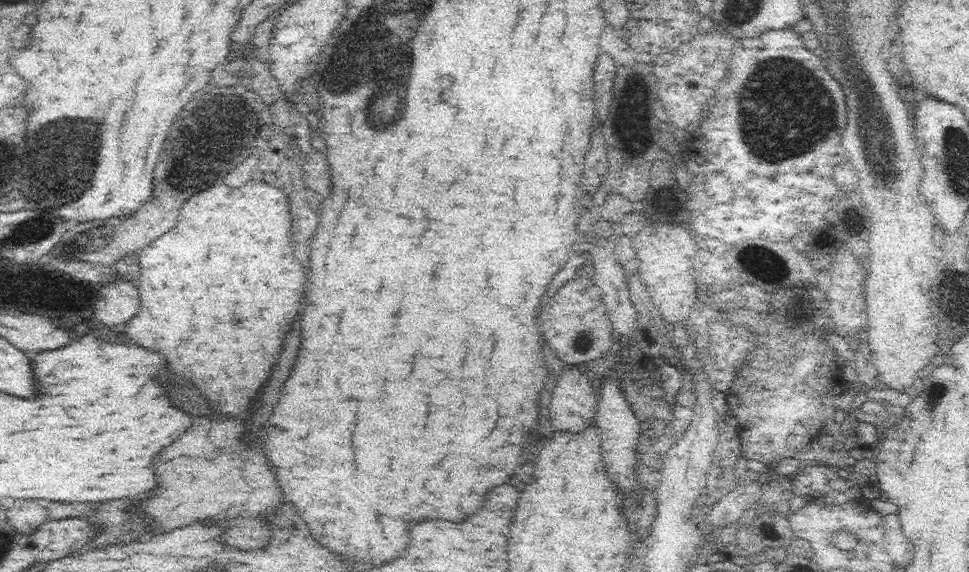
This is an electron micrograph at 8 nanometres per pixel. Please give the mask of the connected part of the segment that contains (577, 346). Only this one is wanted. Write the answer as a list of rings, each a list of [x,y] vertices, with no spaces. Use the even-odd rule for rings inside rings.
[[[575,271],[569,273],[572,278],[566,282],[544,306],[542,312],[542,326],[544,334],[550,342],[550,348],[556,356],[560,356],[564,362],[584,363],[594,361],[606,356],[616,343],[613,322],[607,313],[603,303],[602,291],[593,281],[589,272]],[[560,334],[560,336],[554,336]]]

